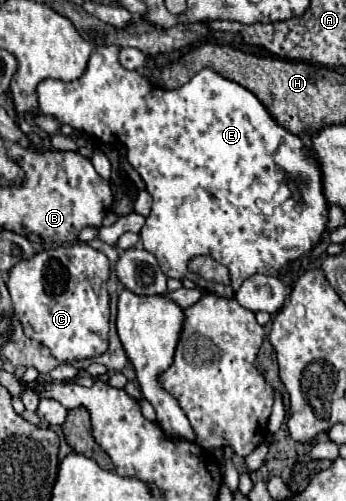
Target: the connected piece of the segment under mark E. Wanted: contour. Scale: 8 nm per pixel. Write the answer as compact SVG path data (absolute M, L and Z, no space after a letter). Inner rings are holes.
M100 45L94 49L94 53L90 55L90 61L88 61L88 67L84 71L84 75L76 81L70 81L70 83L64 83L64 81L56 81L56 79L44 79L38 83L36 87L36 93L38 93L38 113L40 115L46 115L46 117L54 117L60 125L72 125L74 129L78 131L86 131L86 133L92 133L96 137L102 137L104 135L104 141L110 143L112 137L116 137L118 141L122 141L126 145L128 162L140 173L140 177L144 179L146 183L146 189L148 193L152 195L154 203L152 203L152 211L140 231L140 239L142 239L142 247L146 251L150 251L162 271L168 275L168 277L174 277L174 279L192 279L200 289L208 291L208 293L216 293L220 297L234 297L234 293L238 291L240 283L256 273L264 273L264 275L278 275L278 269L284 267L288 261L294 261L298 259L300 255L308 253L312 247L318 245L320 241L320 235L324 233L326 229L326 223L328 223L328 203L324 199L324 193L322 193L322 175L320 175L320 167L314 159L314 155L308 151L306 147L306 139L298 137L298 135L292 135L290 131L286 131L284 127L280 127L270 115L268 111L262 107L262 103L256 99L256 95L252 95L248 89L240 87L238 83L234 81L228 81L224 77L220 77L218 73L214 73L212 69L202 69L200 73L196 73L186 85L178 89L158 89L152 85L148 85L148 81L138 75L136 71L128 71L120 65L118 61L118 53L120 53L120 47L112 47L112 45ZM200 255L210 255L212 259L216 259L218 263L222 263L228 271L230 271L230 285L220 285L220 283L210 283L206 279L202 279L200 275L192 273L190 271L190 261L194 257L200 257Z

